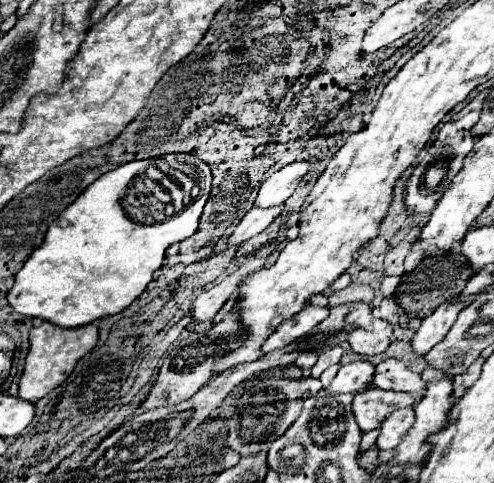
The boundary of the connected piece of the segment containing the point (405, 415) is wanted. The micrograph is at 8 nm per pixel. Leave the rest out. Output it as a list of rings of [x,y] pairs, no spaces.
[[[412,407],[398,409],[394,411],[383,425],[377,438],[379,449],[393,449],[397,443],[413,426],[415,414]]]

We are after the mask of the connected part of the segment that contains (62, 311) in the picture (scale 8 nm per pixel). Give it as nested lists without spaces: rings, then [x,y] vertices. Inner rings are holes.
[[[131,161],[105,173],[59,215],[61,225],[55,221],[49,225],[43,245],[17,271],[15,285],[7,293],[7,301],[17,313],[73,329],[121,313],[147,289],[153,273],[163,263],[167,247],[197,231],[205,205],[205,199],[191,199],[183,203],[181,213],[171,213],[167,221],[151,221],[151,225],[135,221],[123,205],[131,201],[135,177],[157,161]]]

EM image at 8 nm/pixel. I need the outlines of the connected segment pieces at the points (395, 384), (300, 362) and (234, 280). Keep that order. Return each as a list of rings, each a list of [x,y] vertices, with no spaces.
[[[385,359],[375,367],[373,385],[389,391],[405,391],[405,393],[423,393],[427,383],[421,373],[411,371],[401,359]]]
[[[305,351],[295,359],[295,365],[299,369],[311,369],[315,365],[315,361],[317,361],[317,353],[315,351]]]
[[[255,257],[253,261],[249,261],[243,267],[239,267],[233,275],[229,275],[219,285],[213,285],[211,289],[201,291],[201,295],[193,301],[193,321],[209,321],[209,319],[213,319],[217,315],[217,311],[225,305],[225,301],[237,291],[241,281],[249,273],[259,271],[263,265],[265,265],[265,259]]]

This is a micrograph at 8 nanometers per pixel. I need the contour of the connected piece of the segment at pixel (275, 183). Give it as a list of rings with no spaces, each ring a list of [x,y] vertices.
[[[301,159],[301,161],[293,161],[291,165],[283,167],[281,171],[273,173],[269,179],[263,181],[259,195],[255,199],[255,205],[273,207],[273,205],[285,203],[293,195],[297,185],[301,183],[303,175],[309,173],[309,169],[311,169],[309,161]]]

